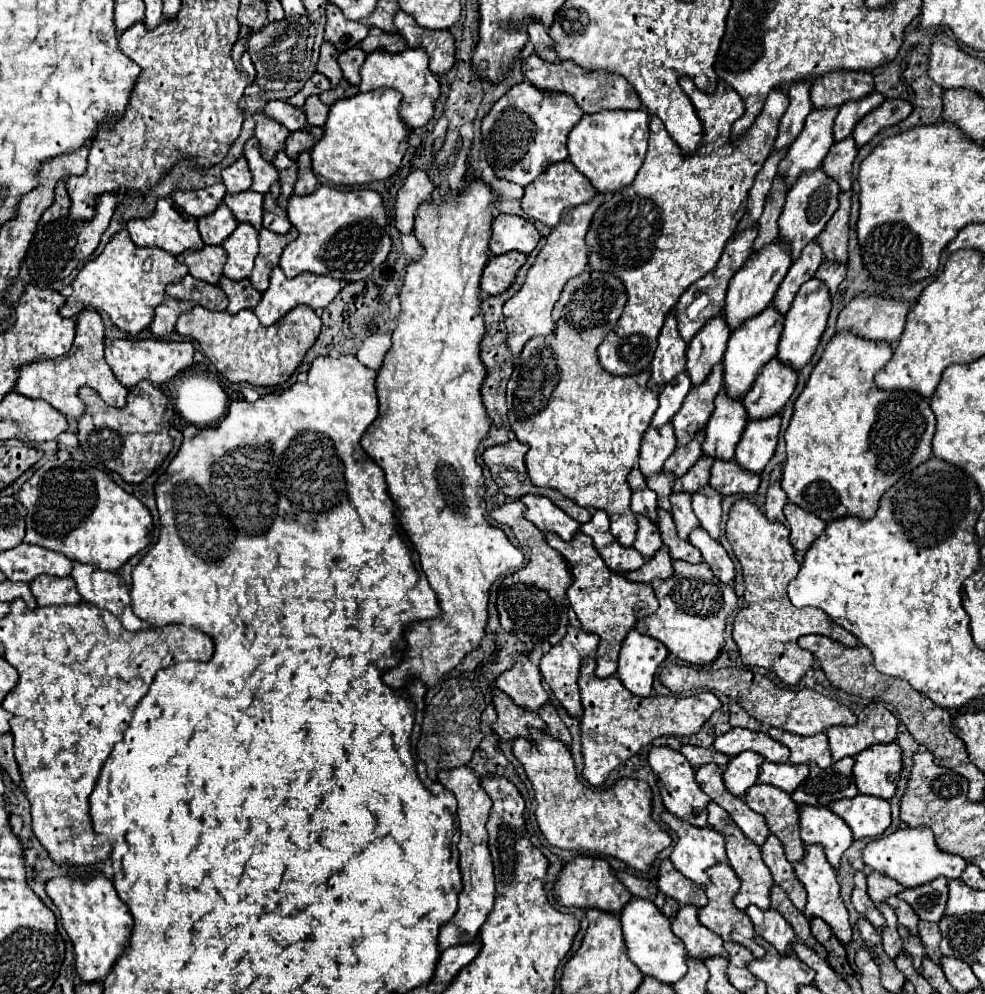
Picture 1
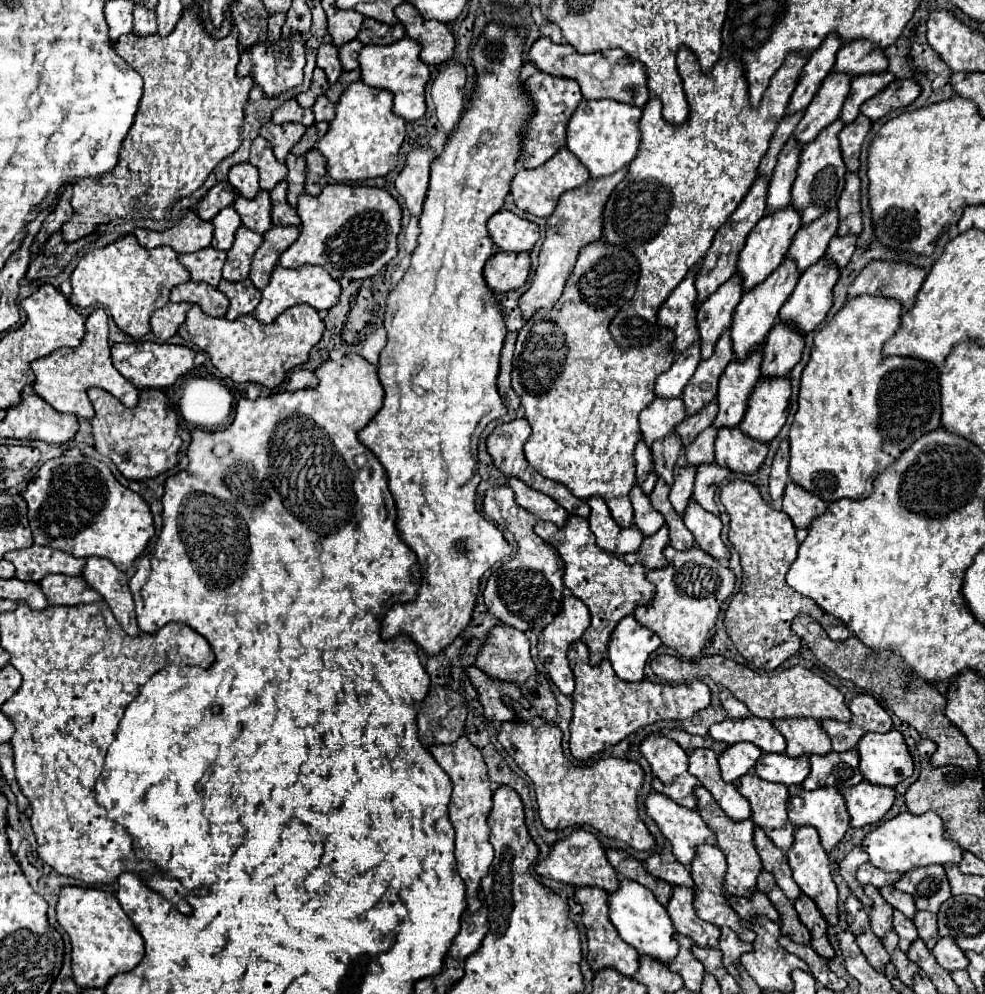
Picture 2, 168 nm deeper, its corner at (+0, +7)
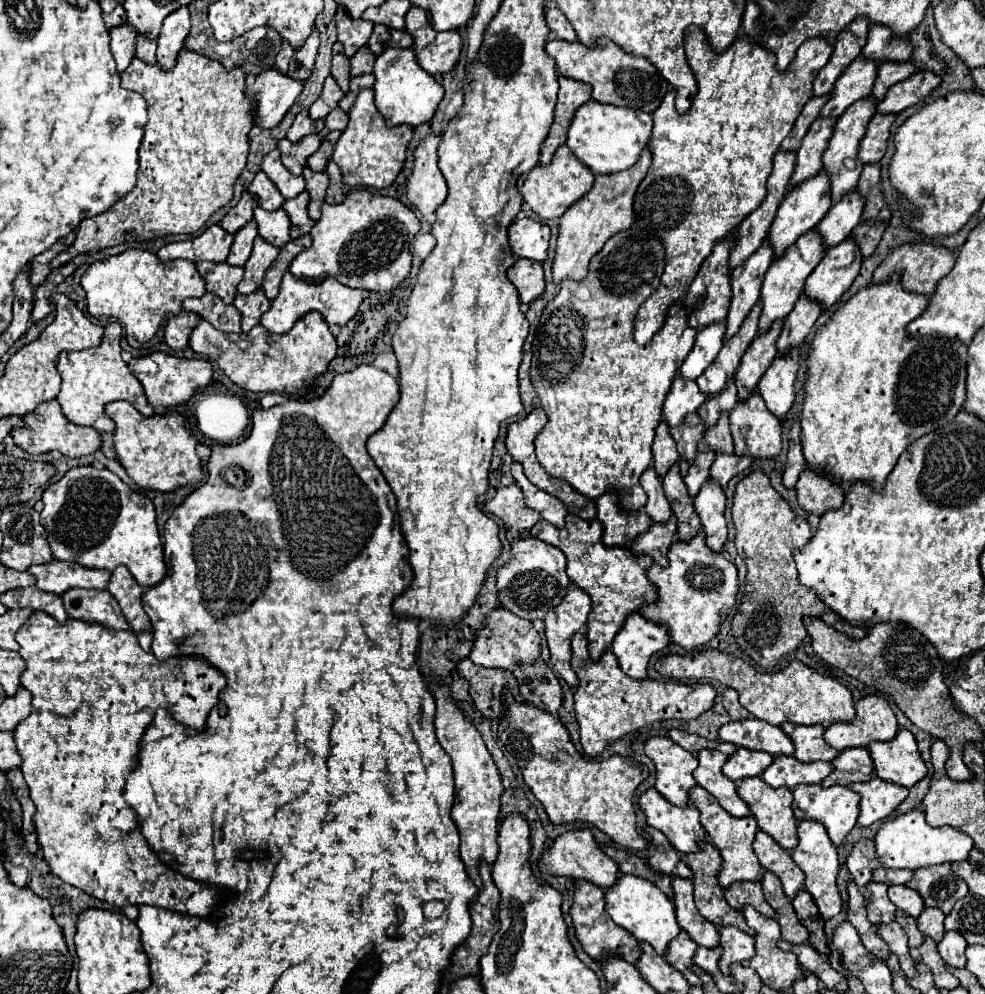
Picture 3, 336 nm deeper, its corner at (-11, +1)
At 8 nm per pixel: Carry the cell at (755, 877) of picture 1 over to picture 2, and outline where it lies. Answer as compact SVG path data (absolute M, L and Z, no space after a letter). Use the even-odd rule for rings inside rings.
M701 785L695 789L695 795L697 795L697 811L699 811L699 815L715 831L717 847L727 857L729 869L727 869L727 875L725 875L725 891L729 895L737 895L737 897L753 895L753 889L757 889L757 875L763 871L761 859L757 855L755 843L753 843L753 827L755 827L755 823L751 819L747 819L747 821L729 819L725 815L725 811L721 811L721 807L717 807L717 801L709 795L709 791L705 787L701 787Z

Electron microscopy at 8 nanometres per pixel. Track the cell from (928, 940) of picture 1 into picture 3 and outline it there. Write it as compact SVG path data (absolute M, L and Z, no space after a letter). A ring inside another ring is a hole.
M926 907L918 917L918 929L938 943L944 935L944 913L936 907Z

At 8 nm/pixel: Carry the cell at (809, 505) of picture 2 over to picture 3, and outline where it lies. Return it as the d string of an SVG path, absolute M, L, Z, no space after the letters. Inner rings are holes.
M804 469L796 483L798 503L808 513L824 513L828 509L838 509L844 501L842 485L832 485L828 477L820 477L814 469Z

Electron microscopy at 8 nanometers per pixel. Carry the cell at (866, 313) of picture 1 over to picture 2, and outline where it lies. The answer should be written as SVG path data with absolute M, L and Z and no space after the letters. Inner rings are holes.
M873 261L849 285L847 299L855 299L859 295L881 295L899 301L903 311L909 311L923 279L925 271L913 265Z

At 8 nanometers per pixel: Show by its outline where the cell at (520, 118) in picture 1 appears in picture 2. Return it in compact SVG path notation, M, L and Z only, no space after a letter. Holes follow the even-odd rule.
M535 71L525 81L525 93L529 101L533 103L533 113L527 119L525 129L521 131L521 153L517 159L517 167L521 169L535 169L543 165L547 159L551 159L561 147L565 147L565 133L567 133L567 121L571 119L573 111L581 103L581 91L579 83L565 77L553 77L541 71Z

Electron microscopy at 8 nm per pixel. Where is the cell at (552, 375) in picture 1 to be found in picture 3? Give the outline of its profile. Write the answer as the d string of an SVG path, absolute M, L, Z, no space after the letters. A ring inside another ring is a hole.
M638 227L616 233L606 241L602 251L592 257L588 275L582 281L564 279L560 283L558 295L544 307L532 347L530 377L540 405L548 415L548 423L536 437L538 463L552 477L568 481L588 499L598 499L610 489L618 491L620 507L626 511L638 511L646 505L640 475L652 463L652 441L662 419L664 397L668 395L676 369L680 369L694 347L694 337L698 333L698 329L686 325L690 309L674 304L666 323L650 343L640 345L634 341L634 317L646 297L660 285L664 265L664 243L660 243L656 235Z

